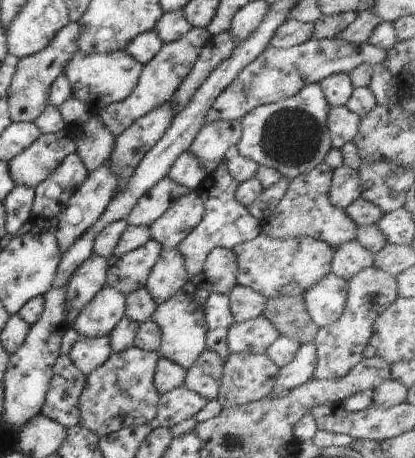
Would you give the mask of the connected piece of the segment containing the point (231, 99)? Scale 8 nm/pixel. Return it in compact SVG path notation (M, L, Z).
M310 39L288 49L267 47L256 60L248 64L238 77L214 102L208 112L206 123L215 121L241 121L254 108L276 103L296 95L311 83L320 83L324 78L339 73L348 73L363 63L376 66L387 56L387 51L368 42L350 45L334 39Z

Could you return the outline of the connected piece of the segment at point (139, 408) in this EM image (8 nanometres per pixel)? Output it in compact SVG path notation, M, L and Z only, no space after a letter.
M137 347L113 353L87 377L80 398L80 425L104 437L125 427L147 425L156 419L160 395L154 385L154 376L160 358L159 352L142 351Z

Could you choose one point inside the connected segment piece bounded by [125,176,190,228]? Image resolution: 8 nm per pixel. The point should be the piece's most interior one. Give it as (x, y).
(154, 204)

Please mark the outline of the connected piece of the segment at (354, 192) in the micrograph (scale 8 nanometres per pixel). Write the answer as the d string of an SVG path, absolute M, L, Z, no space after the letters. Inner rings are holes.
M342 164L333 170L329 198L333 206L344 210L361 198L361 187L356 168Z

